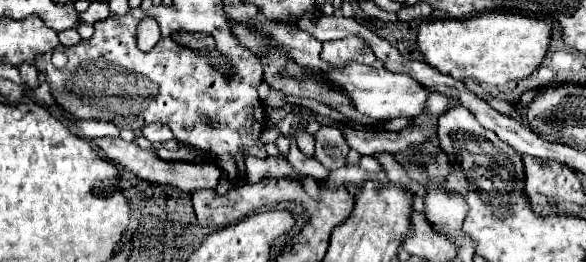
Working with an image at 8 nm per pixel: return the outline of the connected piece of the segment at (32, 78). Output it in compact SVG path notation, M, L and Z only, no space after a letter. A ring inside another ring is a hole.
M22 64L20 68L20 76L22 76L22 82L30 88L30 90L34 90L34 88L38 88L40 86L40 80L38 80L38 70L36 70L36 66L30 66L30 64Z

